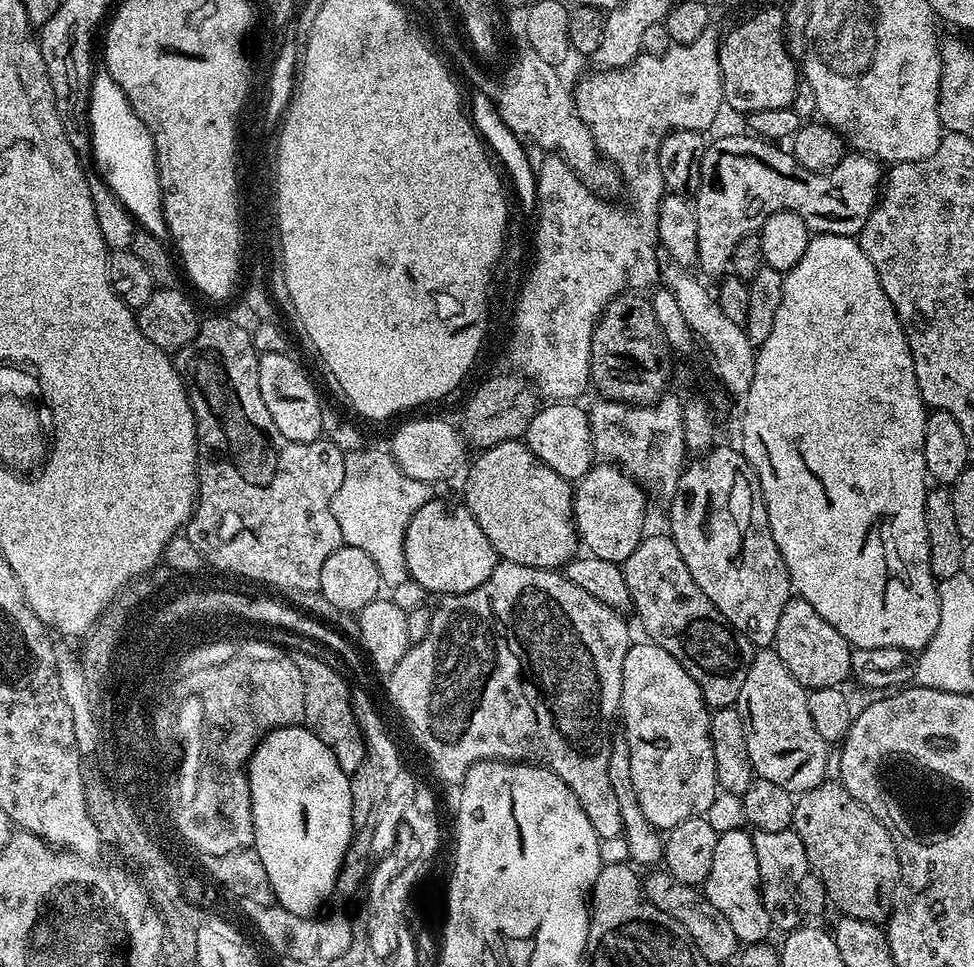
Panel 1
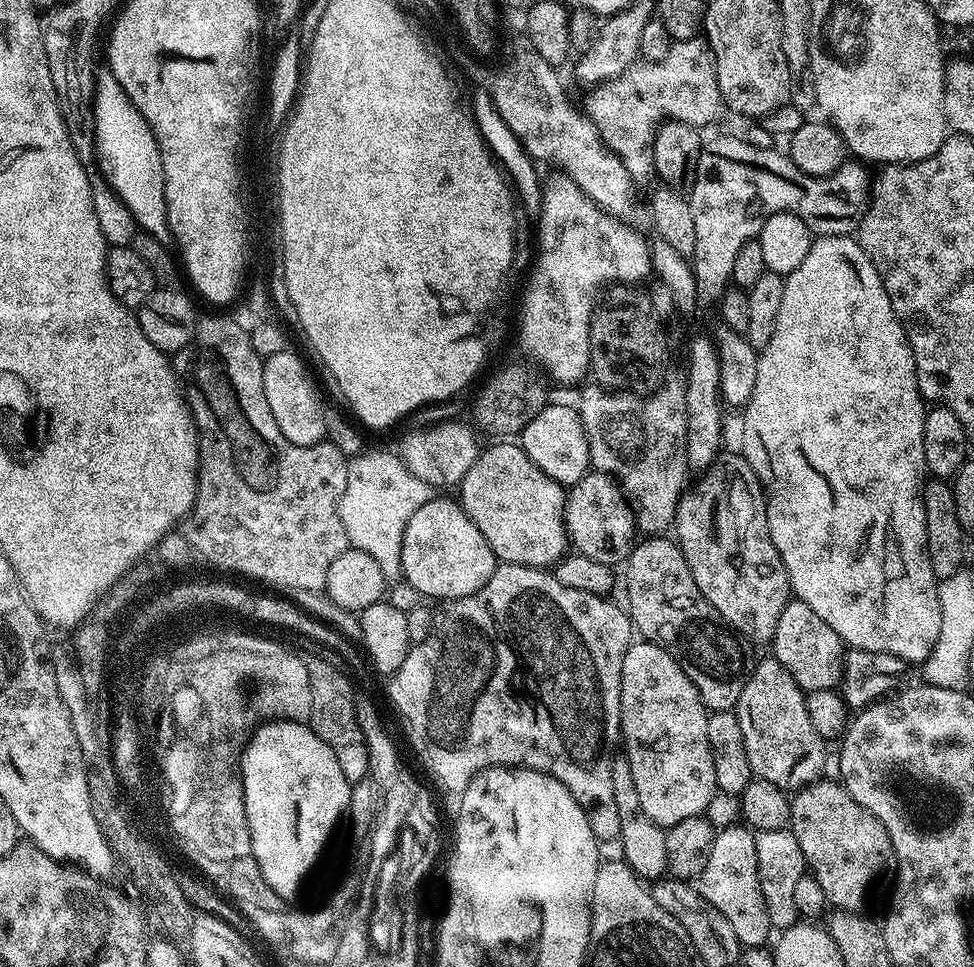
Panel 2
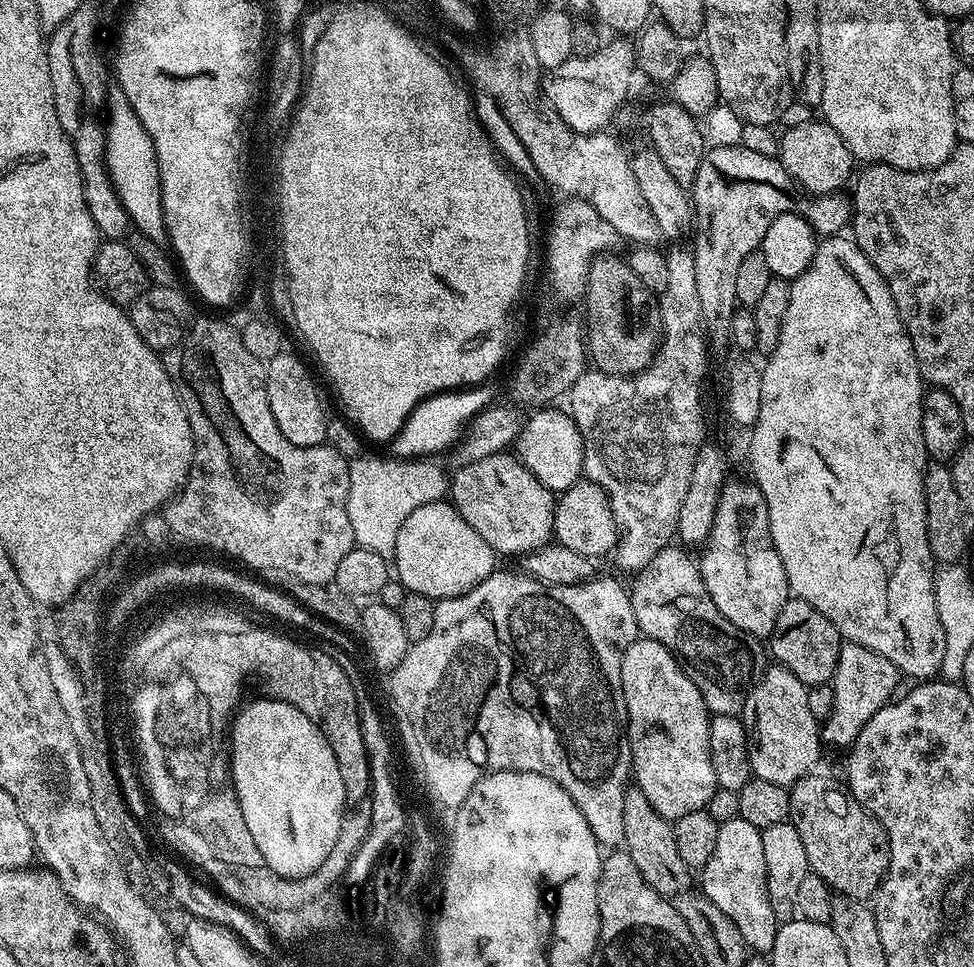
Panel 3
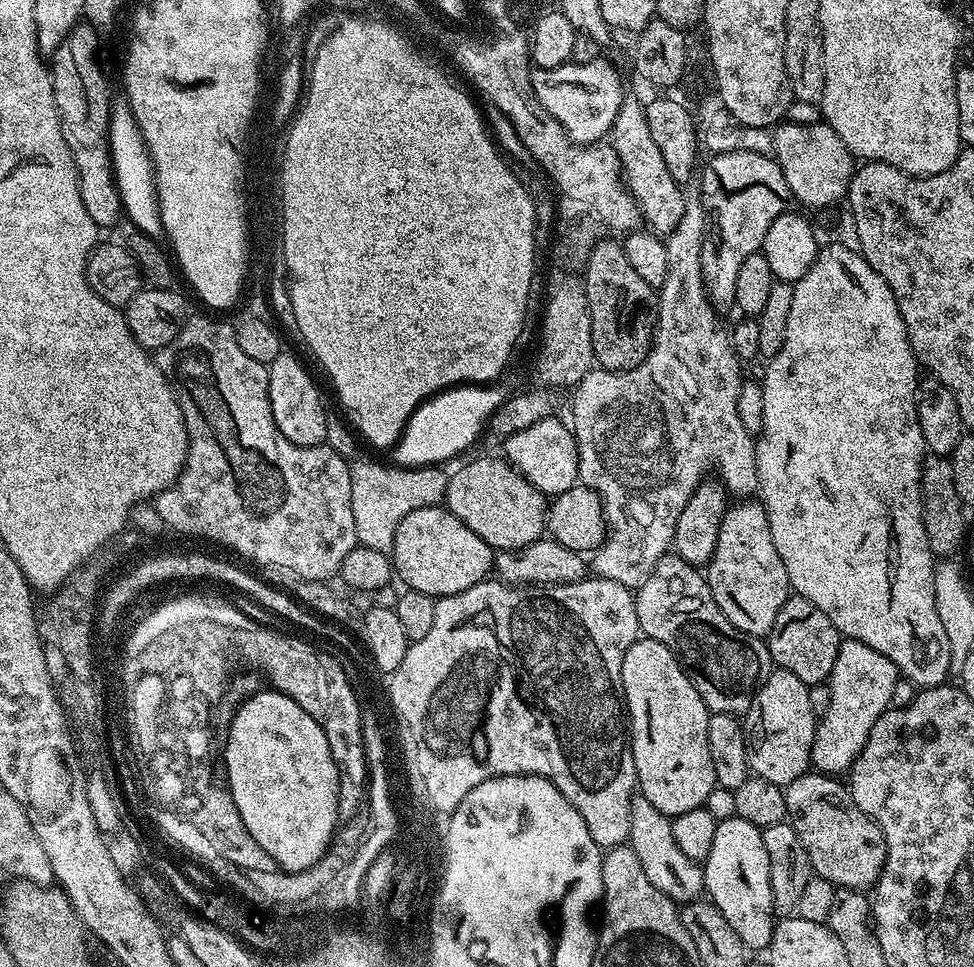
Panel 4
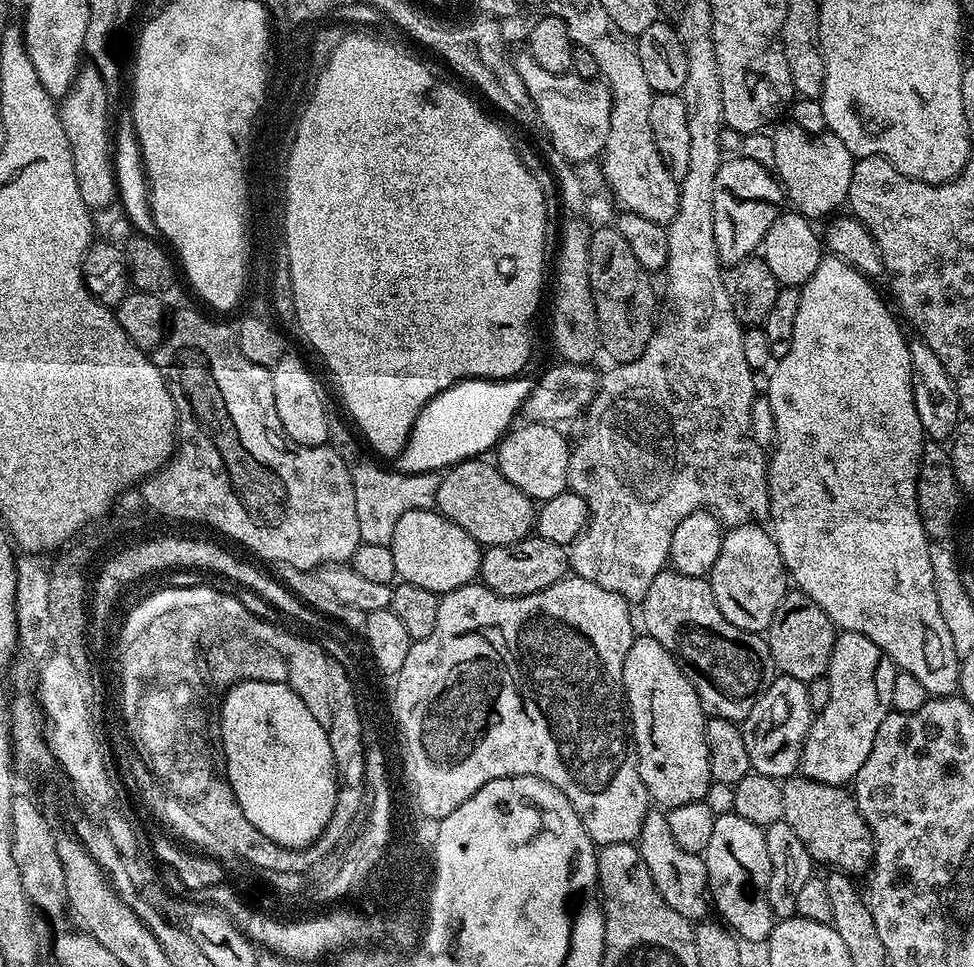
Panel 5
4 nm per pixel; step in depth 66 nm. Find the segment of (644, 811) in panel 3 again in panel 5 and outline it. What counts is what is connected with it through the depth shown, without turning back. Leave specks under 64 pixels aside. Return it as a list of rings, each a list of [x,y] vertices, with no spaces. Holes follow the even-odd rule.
[[[650,810],[642,818],[640,837],[635,845],[642,854],[642,862],[646,862],[646,870],[650,870],[650,878],[654,886],[662,894],[664,901],[682,918],[690,922],[700,922],[710,912],[710,893],[708,890],[708,871],[704,865],[703,855],[682,850],[670,831],[667,815],[660,810]]]

